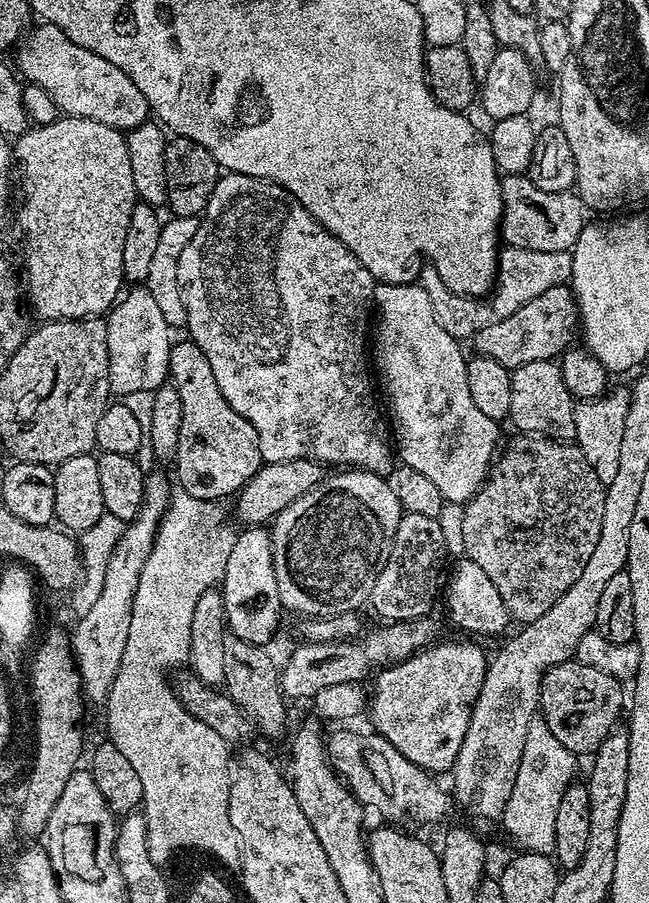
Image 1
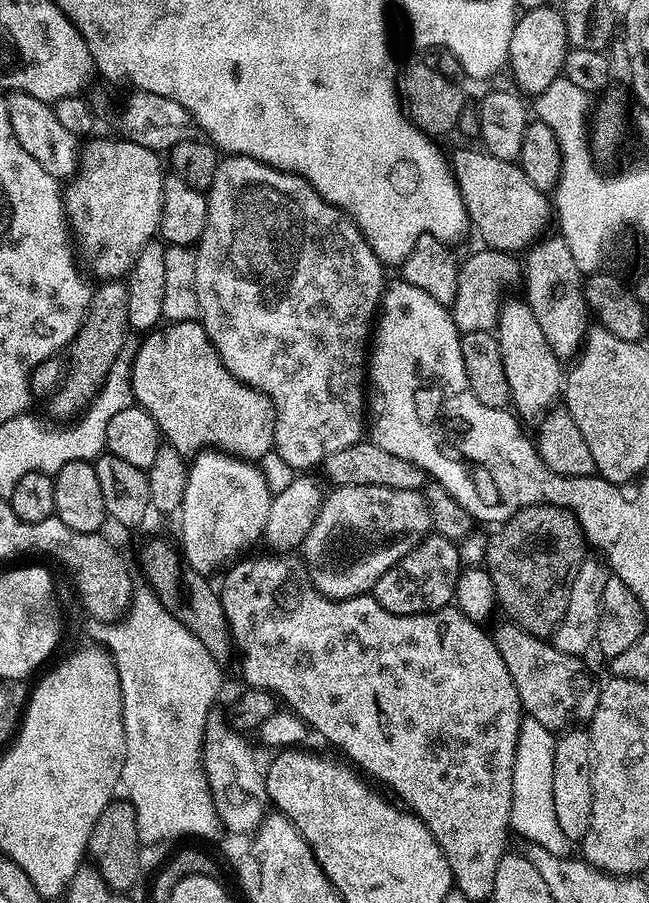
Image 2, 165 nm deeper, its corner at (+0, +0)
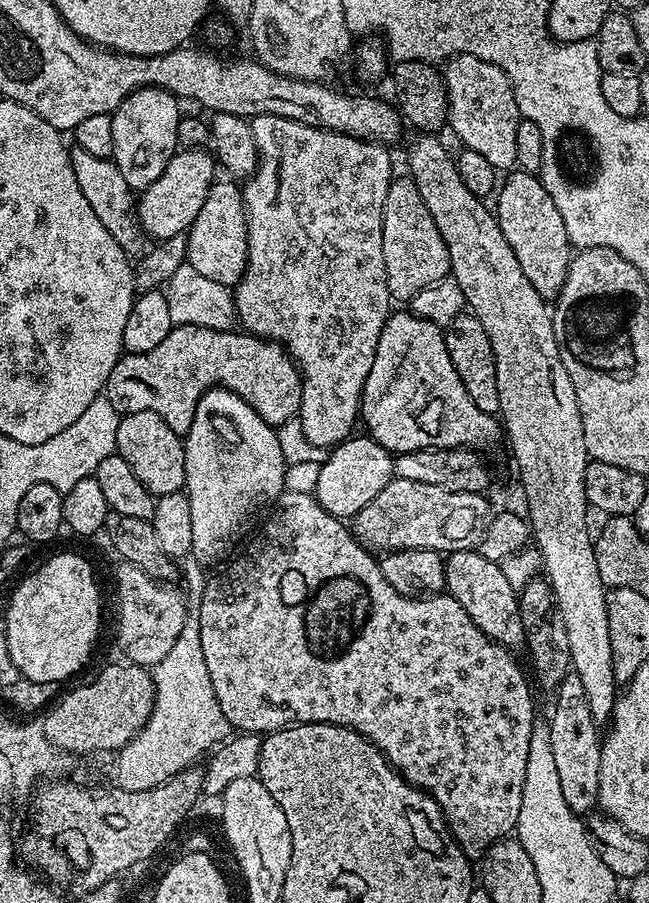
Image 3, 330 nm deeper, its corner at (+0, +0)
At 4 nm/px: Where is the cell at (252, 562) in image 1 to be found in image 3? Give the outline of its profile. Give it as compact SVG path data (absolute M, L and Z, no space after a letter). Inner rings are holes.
M353 434L335 445L320 465L321 474L314 495L331 516L355 518L394 478L394 456L367 434Z

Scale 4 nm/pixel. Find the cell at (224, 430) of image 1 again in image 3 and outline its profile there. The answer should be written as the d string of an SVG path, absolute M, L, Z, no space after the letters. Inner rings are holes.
M178 324L172 327L170 334L154 346L154 350L130 352L121 355L120 361L110 370L110 378L106 382L103 395L121 414L150 410L174 430L182 438L188 435L190 422L194 418L194 410L202 398L202 394L210 388L228 388L238 398L242 398L268 424L279 426L288 420L297 419L302 402L302 382L300 370L295 360L288 355L283 344L274 340L264 340L260 336L251 335L243 330L223 332L210 330L206 326L186 326Z

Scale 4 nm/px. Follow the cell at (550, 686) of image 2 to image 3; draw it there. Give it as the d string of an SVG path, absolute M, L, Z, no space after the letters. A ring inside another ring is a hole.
M467 548L447 553L444 569L444 587L447 595L453 596L458 606L462 606L462 610L470 614L470 622L474 622L474 626L478 626L482 634L486 634L495 644L509 650L525 647L518 590L510 585L497 561L486 558L479 550Z

